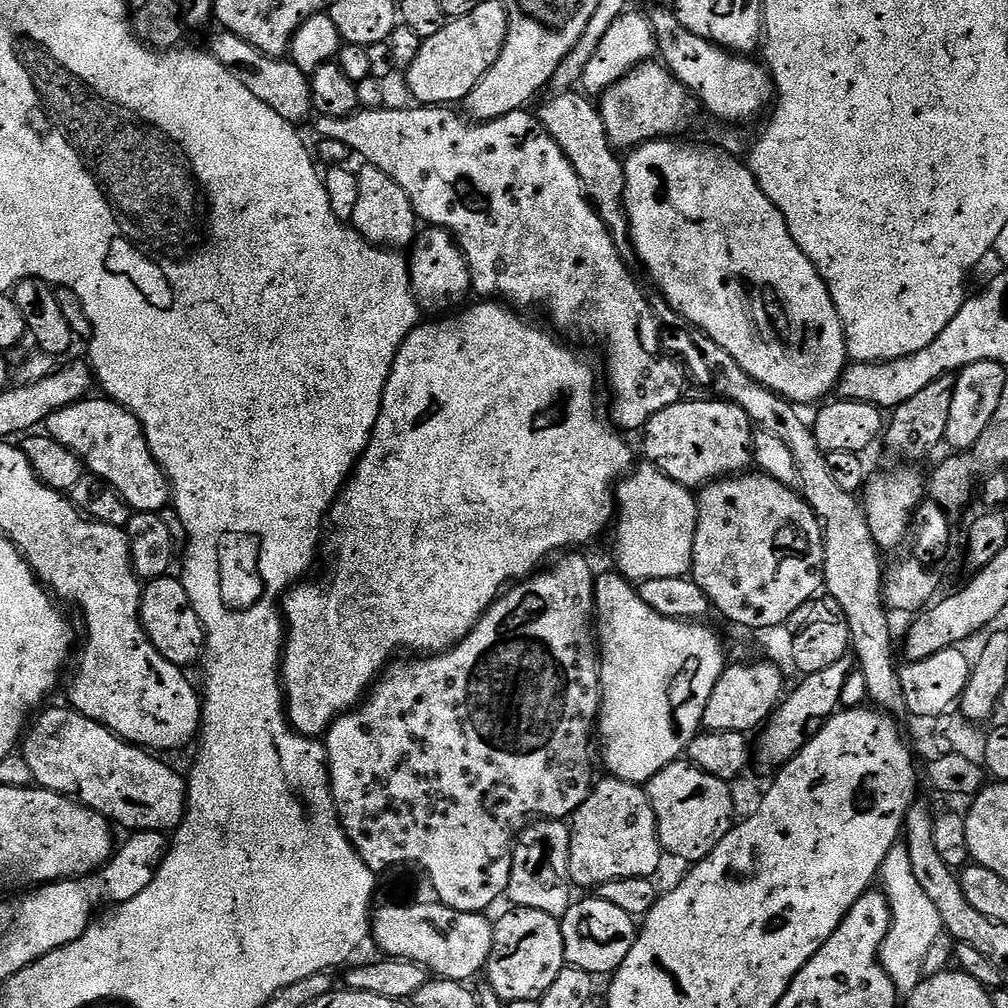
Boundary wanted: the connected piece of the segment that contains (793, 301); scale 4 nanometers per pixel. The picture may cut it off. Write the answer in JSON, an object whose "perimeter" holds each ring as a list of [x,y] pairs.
{"perimeter":[[[675,139],[650,140],[639,148],[633,148],[627,153],[624,160],[624,177],[626,178],[626,190],[624,191],[624,205],[628,215],[628,231],[632,238],[632,247],[636,250],[636,260],[648,267],[652,280],[657,284],[659,295],[665,296],[669,304],[676,309],[681,317],[684,316],[693,325],[693,329],[699,330],[709,336],[750,378],[754,378],[759,384],[765,384],[771,392],[776,392],[784,399],[792,401],[797,406],[812,404],[815,400],[823,401],[828,391],[835,389],[840,382],[840,375],[849,363],[848,343],[844,337],[844,327],[838,318],[838,310],[834,306],[834,298],[830,298],[830,290],[826,282],[820,277],[820,272],[806,258],[806,254],[794,242],[790,234],[790,226],[774,206],[770,198],[758,186],[754,174],[748,169],[743,159],[730,155],[721,148],[708,142],[703,144],[676,144]]]}

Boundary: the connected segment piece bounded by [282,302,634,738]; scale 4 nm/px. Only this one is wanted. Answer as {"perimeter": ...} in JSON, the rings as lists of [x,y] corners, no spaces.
{"perimeter":[[[503,302],[476,303],[480,304],[473,308],[465,307],[451,318],[436,318],[433,324],[421,323],[402,342],[382,394],[382,410],[368,448],[356,461],[342,494],[337,496],[332,506],[330,528],[332,524],[332,548],[336,551],[336,557],[332,560],[328,581],[324,588],[320,584],[301,582],[284,593],[282,615],[286,639],[282,653],[282,687],[288,722],[301,736],[323,737],[337,716],[361,703],[393,659],[392,652],[409,648],[412,654],[439,654],[456,647],[472,633],[473,626],[483,618],[484,611],[505,589],[525,576],[533,575],[549,559],[547,556],[551,552],[560,554],[565,550],[583,549],[580,548],[583,544],[598,539],[607,528],[609,531],[617,515],[612,491],[621,477],[632,472],[634,461],[631,446],[623,440],[625,437],[611,423],[603,424],[596,417],[595,366],[582,353],[556,340],[560,338],[555,331],[527,324],[520,317],[523,315],[509,305]]]}

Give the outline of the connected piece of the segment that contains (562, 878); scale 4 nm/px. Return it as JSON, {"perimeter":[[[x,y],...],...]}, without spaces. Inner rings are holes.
{"perimeter":[[[543,818],[537,819],[535,822],[529,823],[527,827],[521,831],[512,850],[512,869],[510,870],[510,882],[508,883],[508,890],[506,893],[507,899],[512,899],[511,902],[518,908],[529,908],[530,910],[542,910],[546,914],[555,916],[557,918],[563,918],[566,914],[568,907],[574,903],[574,885],[570,878],[570,842],[572,841],[572,833],[569,825],[564,820],[545,820]]]}

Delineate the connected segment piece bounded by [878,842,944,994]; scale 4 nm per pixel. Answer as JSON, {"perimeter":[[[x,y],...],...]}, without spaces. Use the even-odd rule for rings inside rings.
{"perimeter":[[[897,842],[886,854],[884,865],[878,873],[879,883],[882,885],[884,896],[892,910],[892,925],[882,942],[880,951],[880,965],[890,974],[897,993],[907,994],[913,992],[925,979],[924,963],[932,952],[932,947],[939,942],[944,932],[944,923],[938,914],[934,902],[930,902],[926,890],[918,883],[914,874],[914,866],[910,866],[910,850],[907,843]]]}

